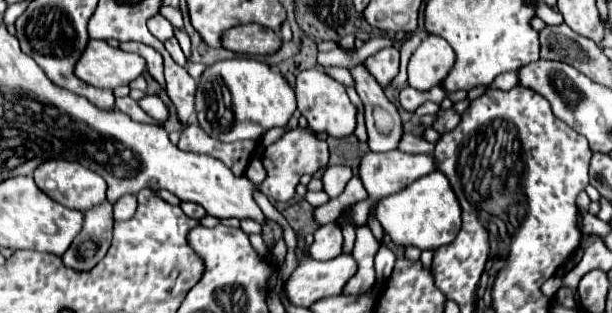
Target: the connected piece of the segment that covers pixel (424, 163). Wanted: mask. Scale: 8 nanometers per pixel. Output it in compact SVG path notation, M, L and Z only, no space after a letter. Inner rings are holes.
M397 149L387 151L387 153L367 153L359 165L359 177L367 189L368 198L351 205L351 221L356 227L365 225L370 207L377 203L381 197L393 195L433 171L435 171L435 157L433 155L409 155L409 153L401 153Z

